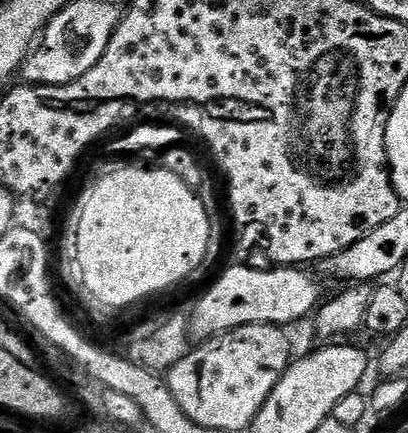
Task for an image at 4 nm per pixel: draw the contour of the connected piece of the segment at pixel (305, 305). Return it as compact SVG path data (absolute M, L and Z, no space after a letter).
M233 266L217 278L217 283L197 302L191 313L191 334L198 343L216 338L240 326L269 322L272 326L288 327L288 322L297 322L318 309L322 301L318 279L312 273L304 274L301 268L265 268Z

